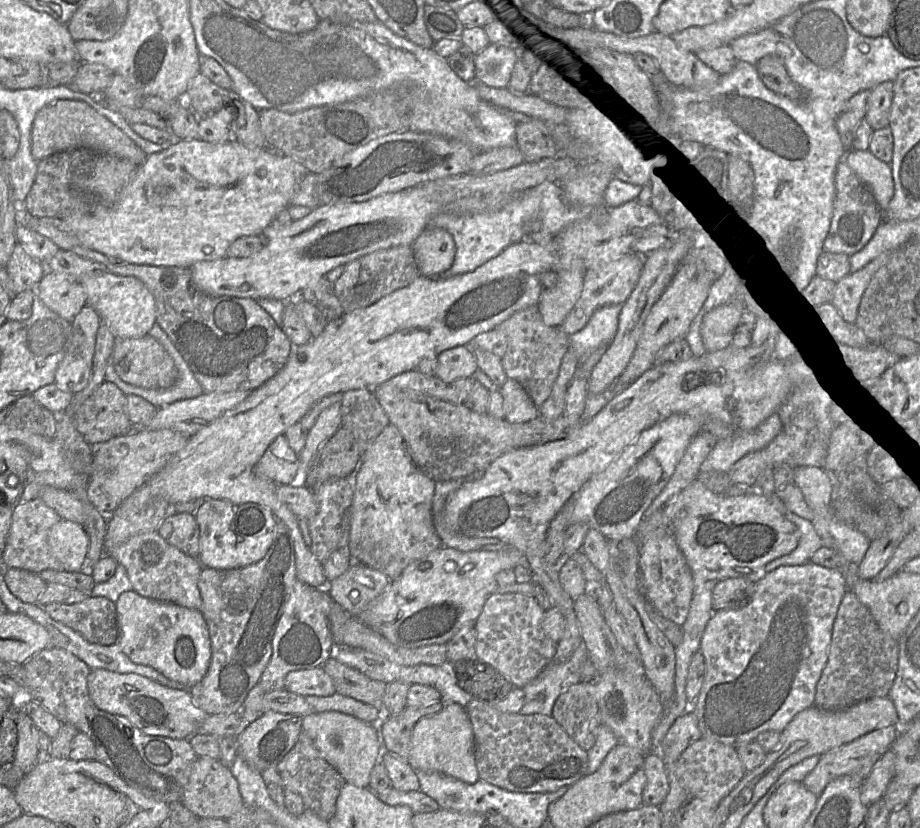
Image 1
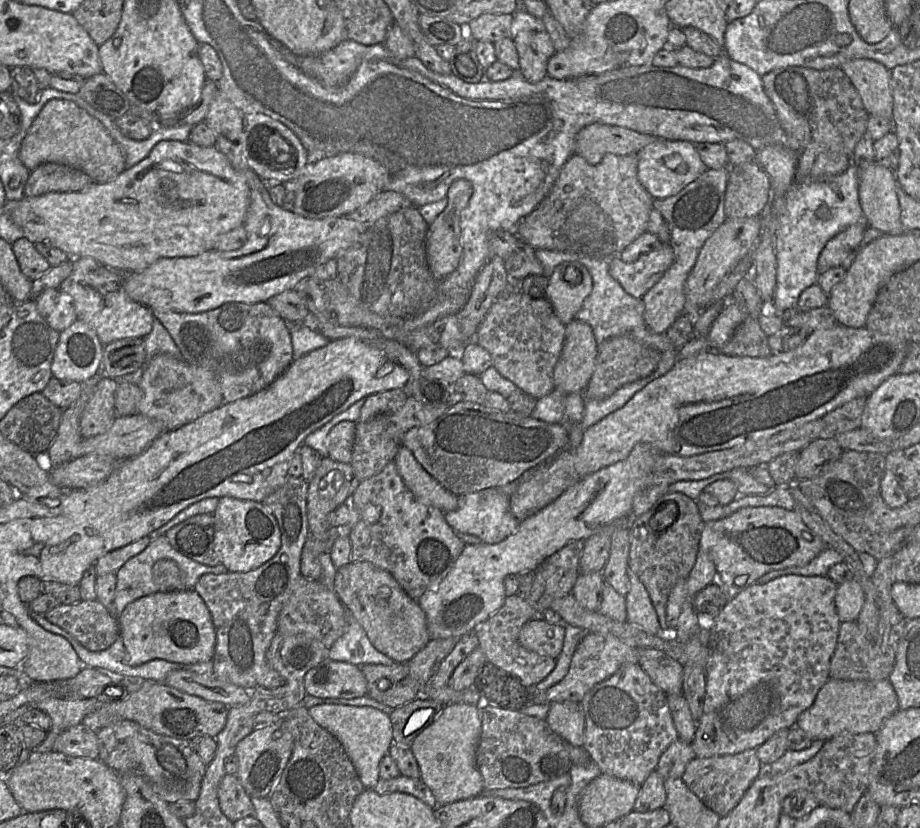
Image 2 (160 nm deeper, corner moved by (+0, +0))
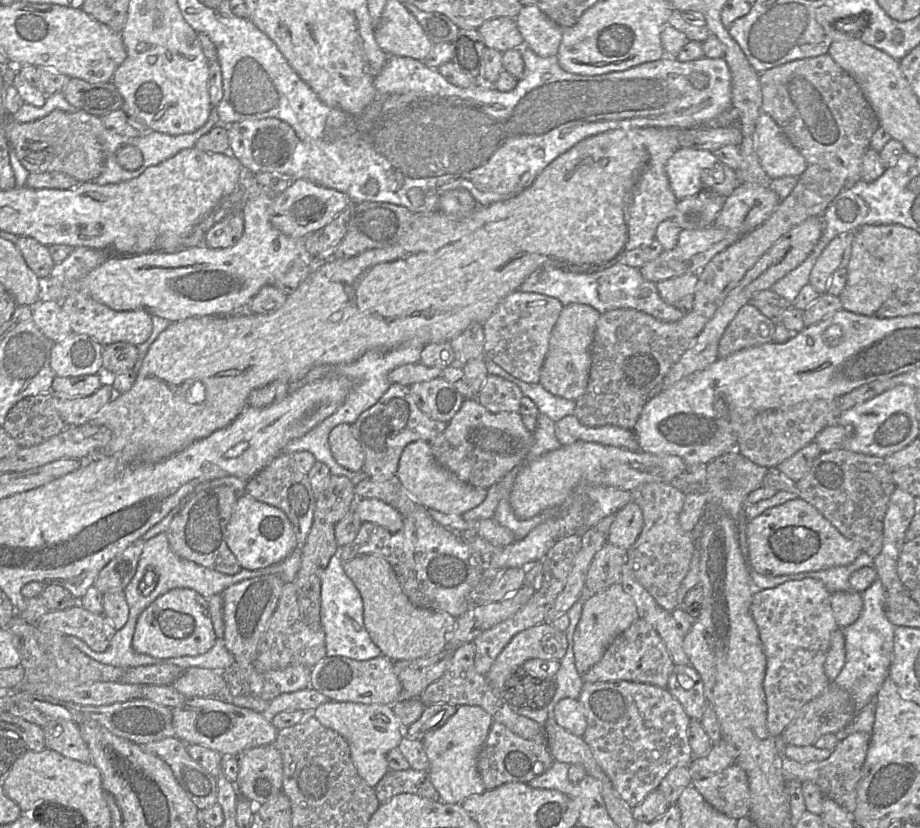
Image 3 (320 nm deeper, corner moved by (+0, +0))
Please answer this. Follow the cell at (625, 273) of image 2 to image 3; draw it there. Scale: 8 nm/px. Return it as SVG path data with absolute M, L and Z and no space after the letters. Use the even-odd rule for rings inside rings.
M714 223L701 229L681 230L677 244L670 250L663 250L655 259L639 268L644 279L659 282L686 273L698 273L715 255L727 249L740 239L739 233L718 228Z

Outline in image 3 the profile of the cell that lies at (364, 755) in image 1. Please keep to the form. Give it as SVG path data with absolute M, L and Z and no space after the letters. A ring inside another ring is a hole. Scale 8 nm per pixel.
M330 700L319 705L312 715L325 727L340 734L349 744L351 759L360 777L371 787L389 770L387 754L405 737L405 727L392 707L385 704L362 704Z

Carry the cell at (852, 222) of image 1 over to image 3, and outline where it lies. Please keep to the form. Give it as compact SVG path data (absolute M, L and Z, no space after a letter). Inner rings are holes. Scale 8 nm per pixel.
M844 236L835 237L817 258L810 273L810 284L820 294L827 292L832 274L840 267L845 250Z

